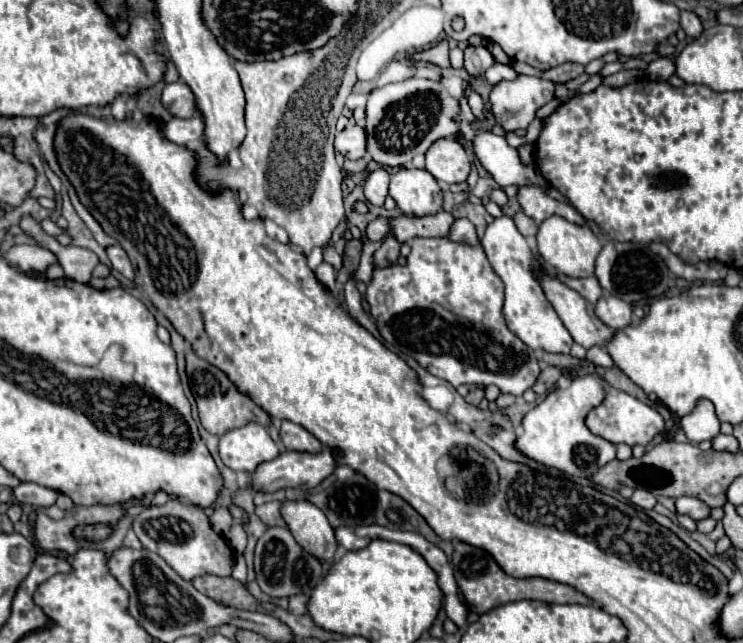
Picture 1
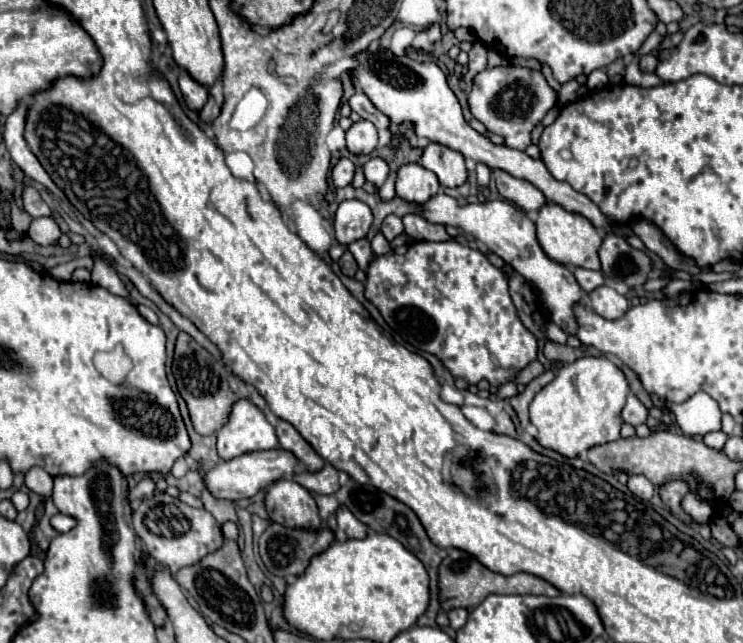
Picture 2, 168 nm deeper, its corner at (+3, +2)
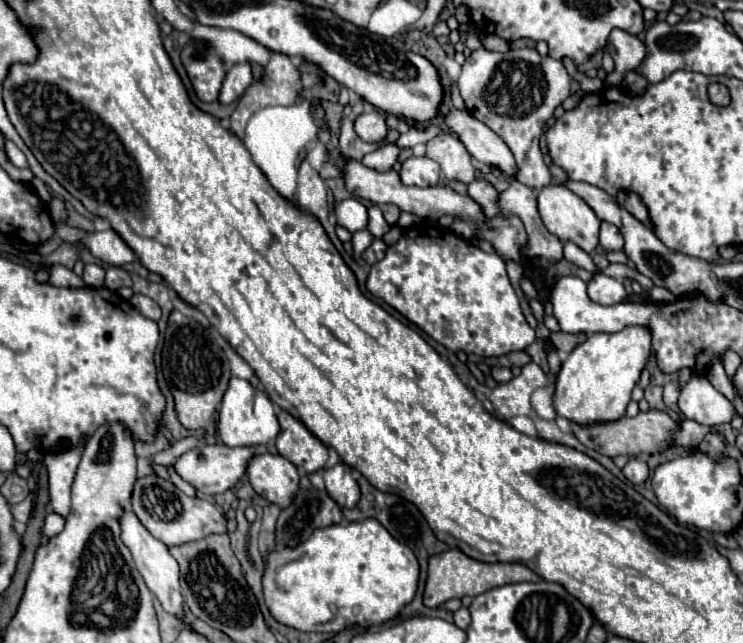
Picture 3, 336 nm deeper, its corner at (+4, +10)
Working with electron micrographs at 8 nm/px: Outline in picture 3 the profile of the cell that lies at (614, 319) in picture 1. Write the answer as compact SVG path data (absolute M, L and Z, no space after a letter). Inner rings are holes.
M602 272L594 274L594 278L588 282L588 296L596 304L618 304L626 298L626 290L620 280L614 280Z

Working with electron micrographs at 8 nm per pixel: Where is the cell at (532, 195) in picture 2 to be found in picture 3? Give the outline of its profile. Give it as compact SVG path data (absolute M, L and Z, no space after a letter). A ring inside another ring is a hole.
M452 110L446 118L448 128L460 138L466 150L482 164L500 168L506 178L516 178L516 160L510 148L486 124L476 120L468 110Z

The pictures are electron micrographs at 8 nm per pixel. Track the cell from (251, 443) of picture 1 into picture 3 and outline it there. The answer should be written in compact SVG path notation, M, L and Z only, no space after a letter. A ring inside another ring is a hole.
M232 376L230 386L224 394L224 400L220 404L218 412L218 434L220 442L226 446L266 446L266 444L275 440L278 435L277 410L270 398L262 394L260 390L252 388L250 382Z

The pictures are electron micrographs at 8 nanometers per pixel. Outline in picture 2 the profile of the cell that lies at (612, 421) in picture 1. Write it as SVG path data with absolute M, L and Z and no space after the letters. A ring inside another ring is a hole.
M629 392L627 404L625 404L623 412L621 412L623 420L627 420L627 422L631 422L633 426L637 426L637 424L643 424L643 422L647 420L647 414L649 414L649 410L635 398L633 392Z

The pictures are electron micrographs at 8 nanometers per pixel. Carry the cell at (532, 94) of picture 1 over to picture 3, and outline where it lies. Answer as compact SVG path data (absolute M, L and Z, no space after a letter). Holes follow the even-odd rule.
M482 48L466 58L456 86L468 112L492 128L514 154L518 166L516 180L532 188L548 186L552 174L542 158L540 136L546 120L552 118L554 108L572 92L572 82L564 64L550 56L542 58L536 50L528 48L508 52L490 52Z

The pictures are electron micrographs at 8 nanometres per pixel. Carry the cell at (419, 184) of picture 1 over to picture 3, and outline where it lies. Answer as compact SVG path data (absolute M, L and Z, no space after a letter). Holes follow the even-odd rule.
M414 158L402 162L400 180L406 186L434 186L440 180L440 166L430 158Z

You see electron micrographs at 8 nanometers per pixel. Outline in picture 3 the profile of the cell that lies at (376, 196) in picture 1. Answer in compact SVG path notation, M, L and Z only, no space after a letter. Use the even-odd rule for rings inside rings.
M388 144L388 146L382 146L382 148L366 154L362 158L362 164L368 166L368 168L376 168L376 172L388 172L388 170L392 170L398 154L400 154L398 146L396 144Z

